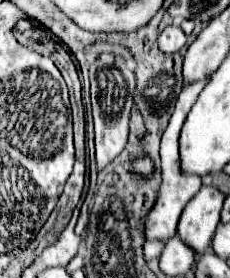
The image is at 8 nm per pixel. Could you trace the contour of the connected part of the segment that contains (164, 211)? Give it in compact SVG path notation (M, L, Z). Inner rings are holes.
M206 81L202 83L192 83L188 87L182 89L178 101L176 101L176 107L174 107L174 113L170 117L170 123L166 127L166 131L162 133L162 141L160 141L160 159L162 159L162 183L160 183L160 191L158 191L158 199L154 203L154 207L146 213L146 221L144 221L144 239L146 241L168 241L176 235L176 223L178 223L178 217L182 213L182 209L186 207L186 203L200 191L202 183L198 177L190 177L190 175L182 175L180 173L180 167L178 167L178 135L180 135L180 129L182 129L182 123L188 115L188 111L192 109L194 101L198 99L200 91L204 89Z

